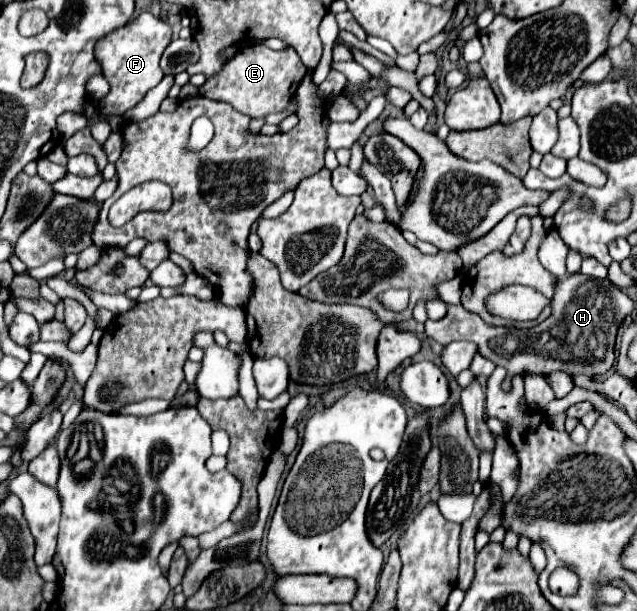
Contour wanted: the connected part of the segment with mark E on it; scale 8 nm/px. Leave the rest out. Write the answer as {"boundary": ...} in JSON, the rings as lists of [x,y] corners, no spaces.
{"boundary":[[[256,43],[242,47],[218,75],[206,81],[206,85],[200,89],[200,95],[226,101],[236,111],[256,119],[286,109],[302,77],[304,77],[304,63],[300,61],[298,53],[292,47],[286,51],[274,51],[268,49],[264,43]]]}

